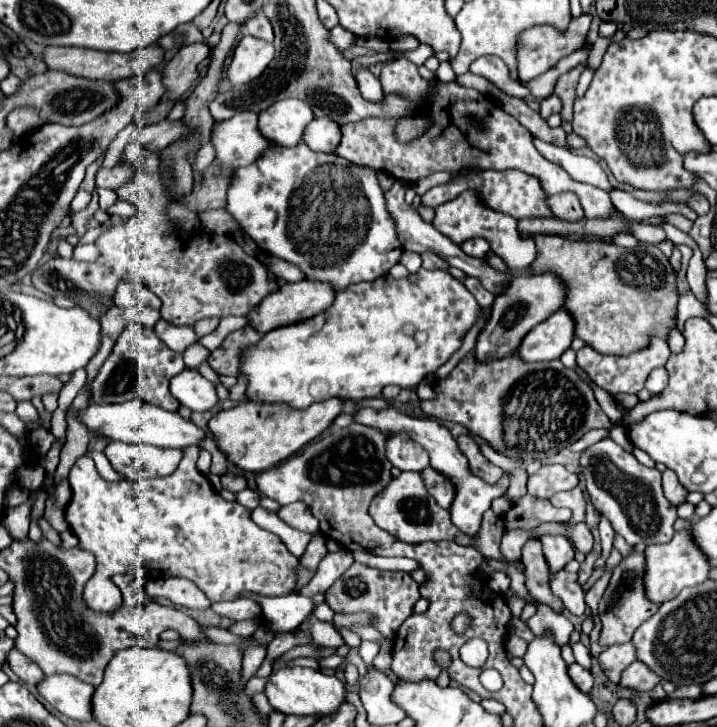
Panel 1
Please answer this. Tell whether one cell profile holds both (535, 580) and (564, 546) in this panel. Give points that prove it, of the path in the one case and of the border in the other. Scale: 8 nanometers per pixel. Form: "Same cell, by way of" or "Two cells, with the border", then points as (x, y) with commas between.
Two cells, with the border (537, 538), (542, 542), (543, 552), (546, 556), (546, 561), (550, 566), (551, 572), (553, 572)

